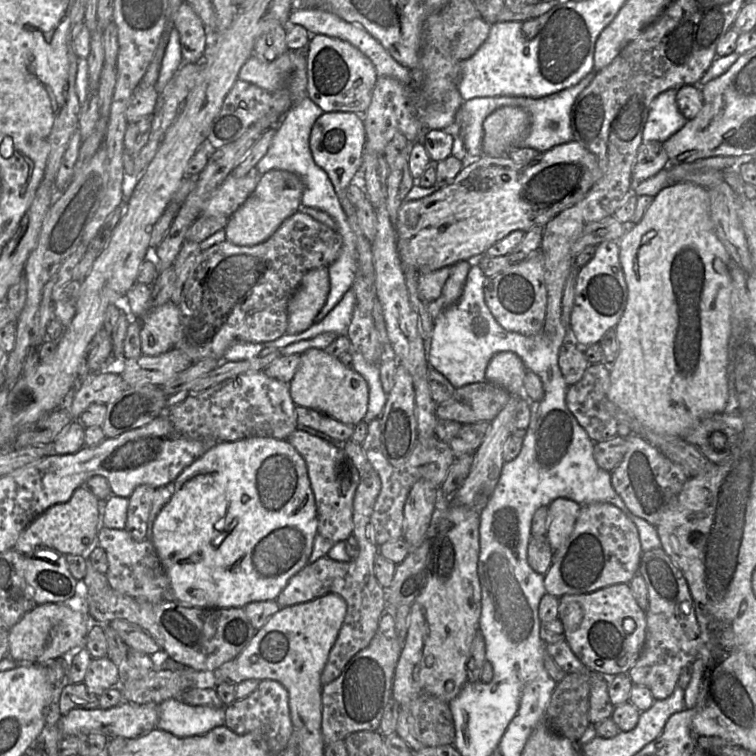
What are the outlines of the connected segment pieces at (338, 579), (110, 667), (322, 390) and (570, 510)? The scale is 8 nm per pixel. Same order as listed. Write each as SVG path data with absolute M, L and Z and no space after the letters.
M348 439L343 449L357 468L360 477L353 502L352 533L358 542L359 553L349 562L340 562L324 556L315 562L308 563L291 577L276 598L281 608L308 602L330 593L337 594L346 601L345 618L321 673L322 686L339 677L349 660L369 645L378 629L379 619L386 611L386 589L379 584L374 572L374 559L379 546L375 542L374 528L371 523L373 507L381 490L381 480L365 456L361 444Z
M107 656L92 658L83 683L89 692L99 697L110 688L119 685L118 666Z
M310 348L300 357L299 367L289 382L291 398L296 406L319 411L344 424L356 426L361 422L367 412L369 399L366 380L324 350Z
M560 497L548 505L548 524L546 538L551 548L557 551L573 531L581 505L575 501Z

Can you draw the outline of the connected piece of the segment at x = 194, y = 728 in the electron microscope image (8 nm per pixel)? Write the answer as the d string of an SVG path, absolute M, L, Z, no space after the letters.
M169 698L159 704L157 728L177 737L203 735L224 723L224 708L194 706L176 698Z

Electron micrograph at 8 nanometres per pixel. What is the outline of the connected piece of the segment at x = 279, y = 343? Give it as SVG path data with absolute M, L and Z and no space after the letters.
M350 288L320 322L314 322L311 327L298 334L285 333L276 340L265 342L265 346L270 345L271 348L282 349L289 344L312 339L322 333L334 333L337 336L345 335L351 322L356 302L354 291Z

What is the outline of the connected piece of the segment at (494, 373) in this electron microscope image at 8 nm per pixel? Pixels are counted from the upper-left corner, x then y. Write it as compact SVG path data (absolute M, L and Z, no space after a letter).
M513 352L497 353L486 369L487 382L504 388L510 395L523 395L523 381L527 368Z

